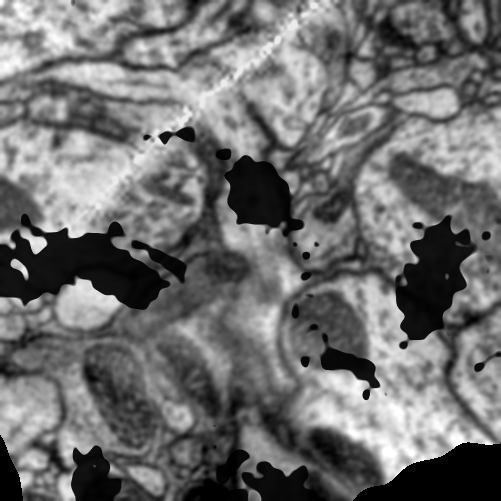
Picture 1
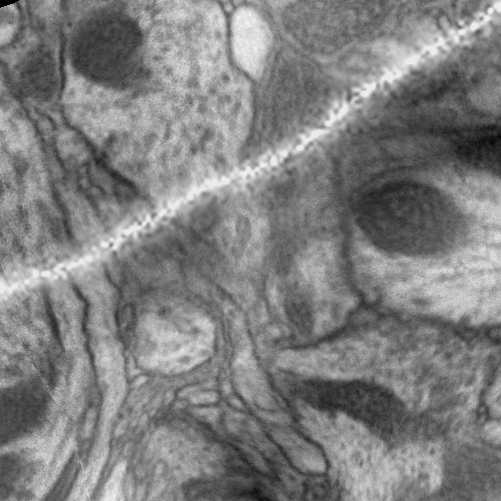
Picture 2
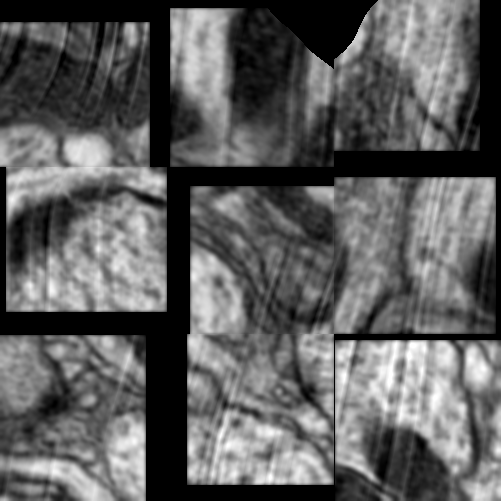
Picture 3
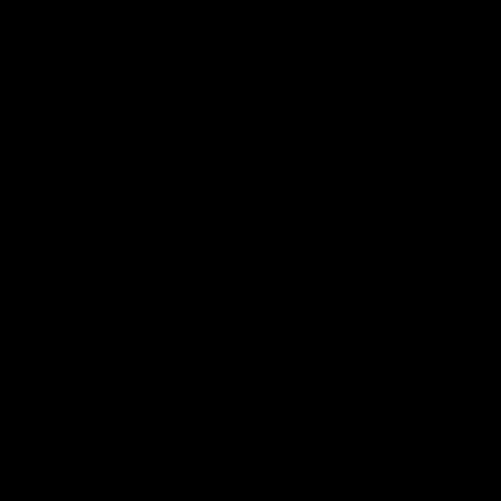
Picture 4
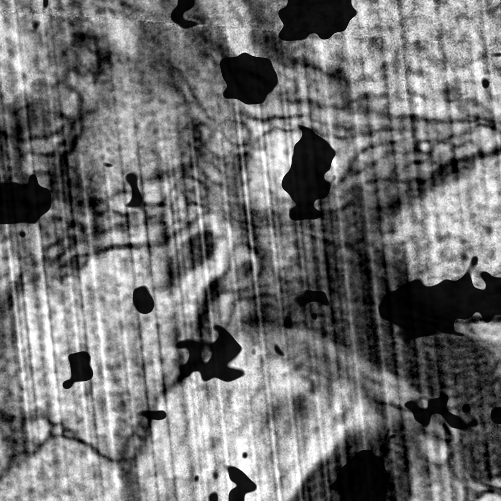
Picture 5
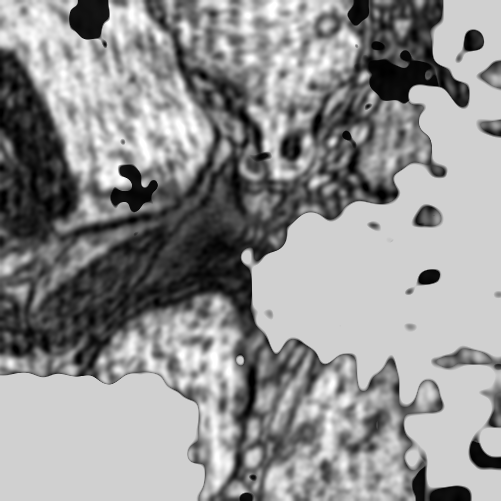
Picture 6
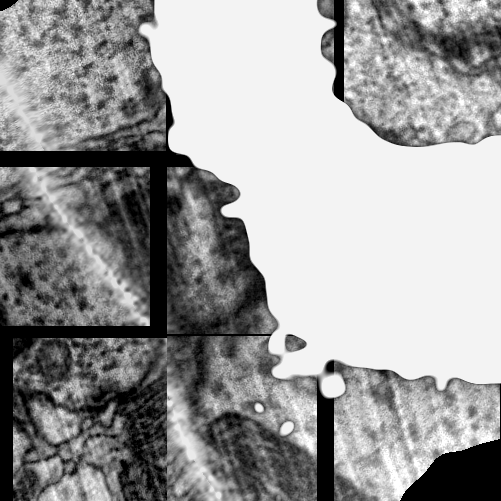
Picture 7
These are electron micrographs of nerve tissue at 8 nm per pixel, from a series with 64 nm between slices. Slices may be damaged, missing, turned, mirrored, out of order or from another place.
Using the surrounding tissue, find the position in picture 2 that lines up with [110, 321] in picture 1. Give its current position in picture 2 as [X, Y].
[279, 49]

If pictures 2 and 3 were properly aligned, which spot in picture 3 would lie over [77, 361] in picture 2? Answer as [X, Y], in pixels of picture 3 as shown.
[117, 172]

